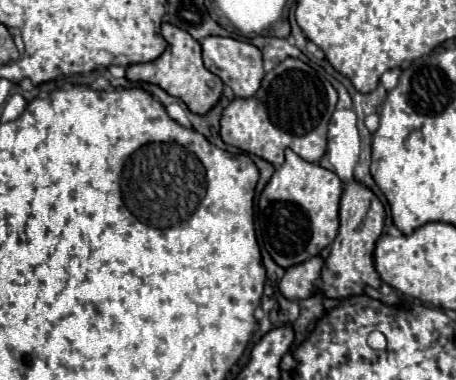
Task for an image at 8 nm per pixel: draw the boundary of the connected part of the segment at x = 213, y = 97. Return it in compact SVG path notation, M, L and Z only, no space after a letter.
M173 33L171 45L163 51L163 55L151 63L139 63L127 67L127 79L133 83L153 83L159 85L169 95L181 99L191 113L205 115L209 113L223 95L223 81L205 69L201 59L201 45L189 33Z

